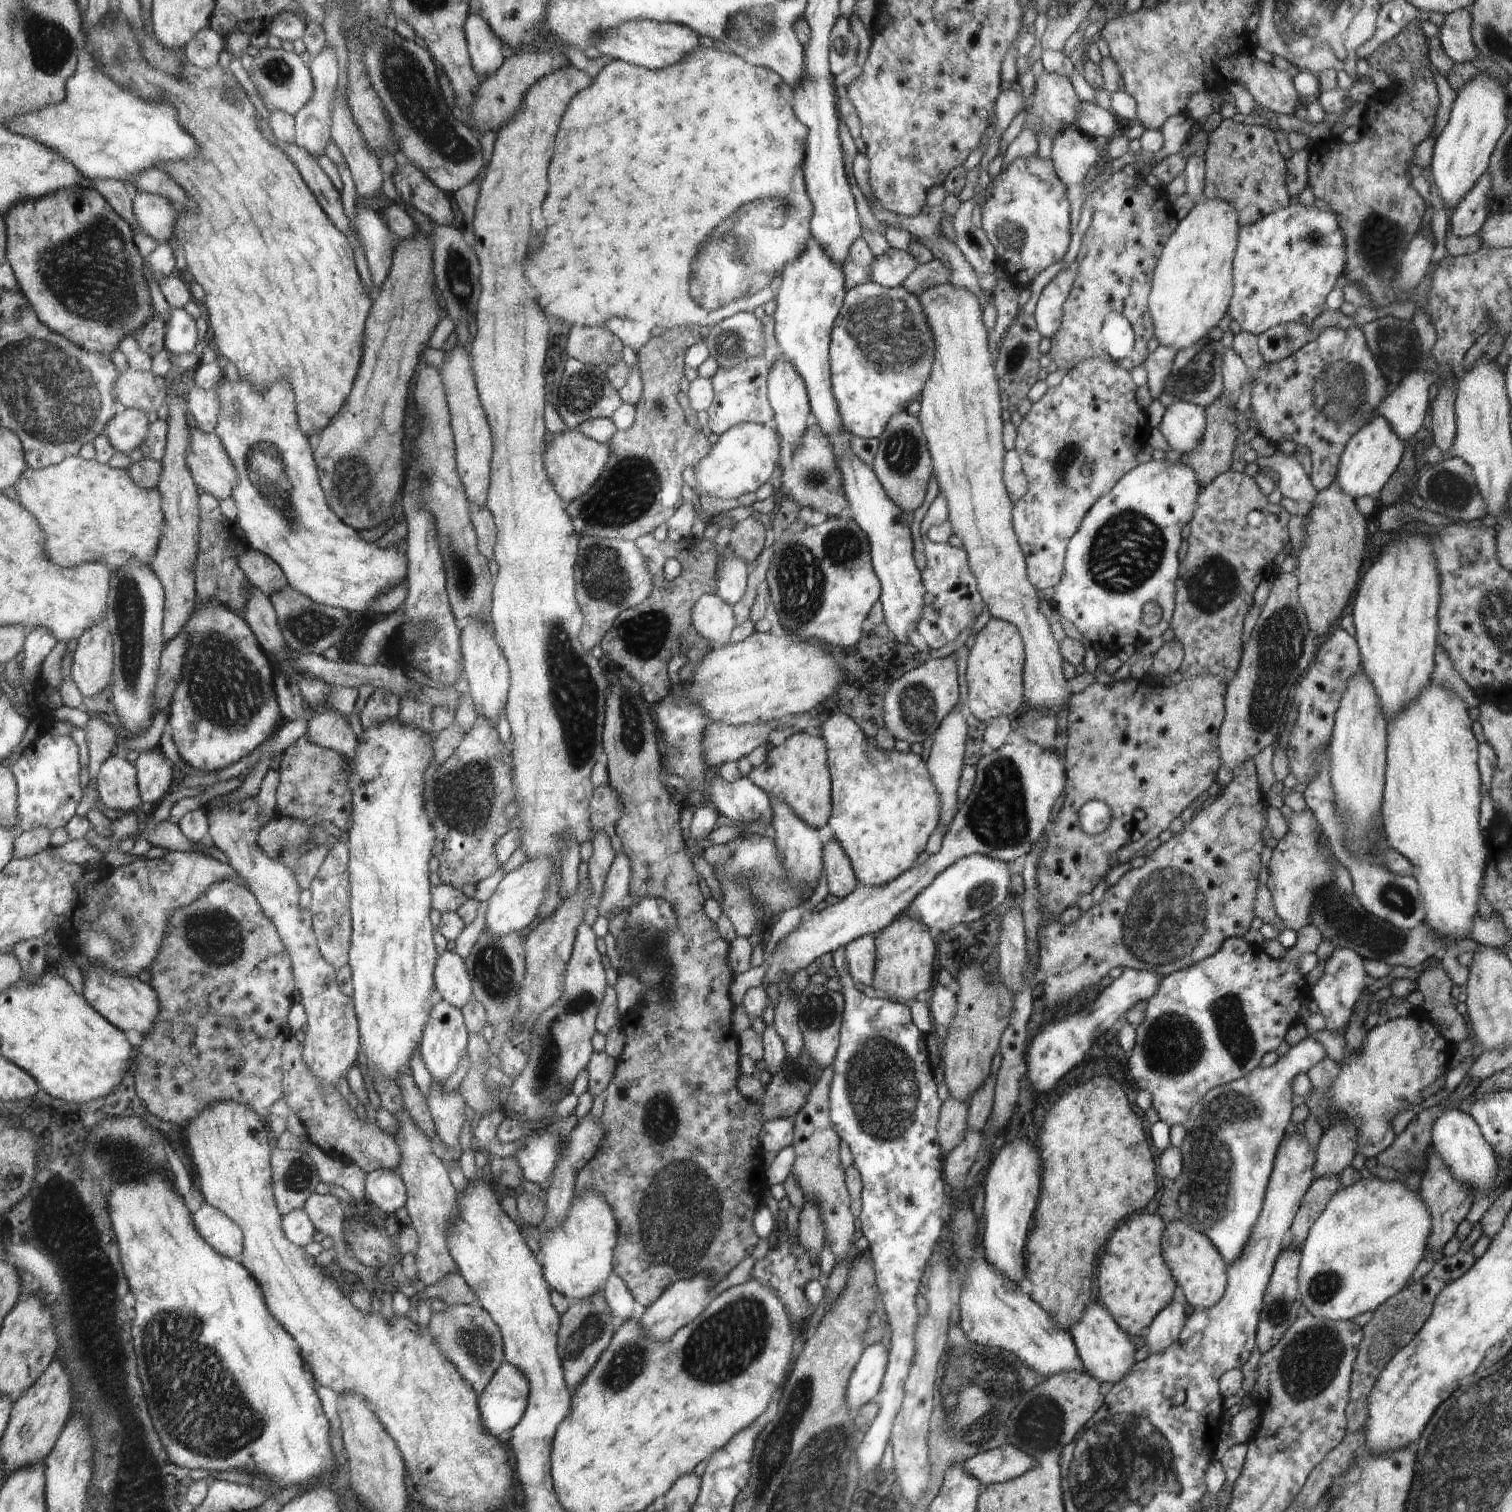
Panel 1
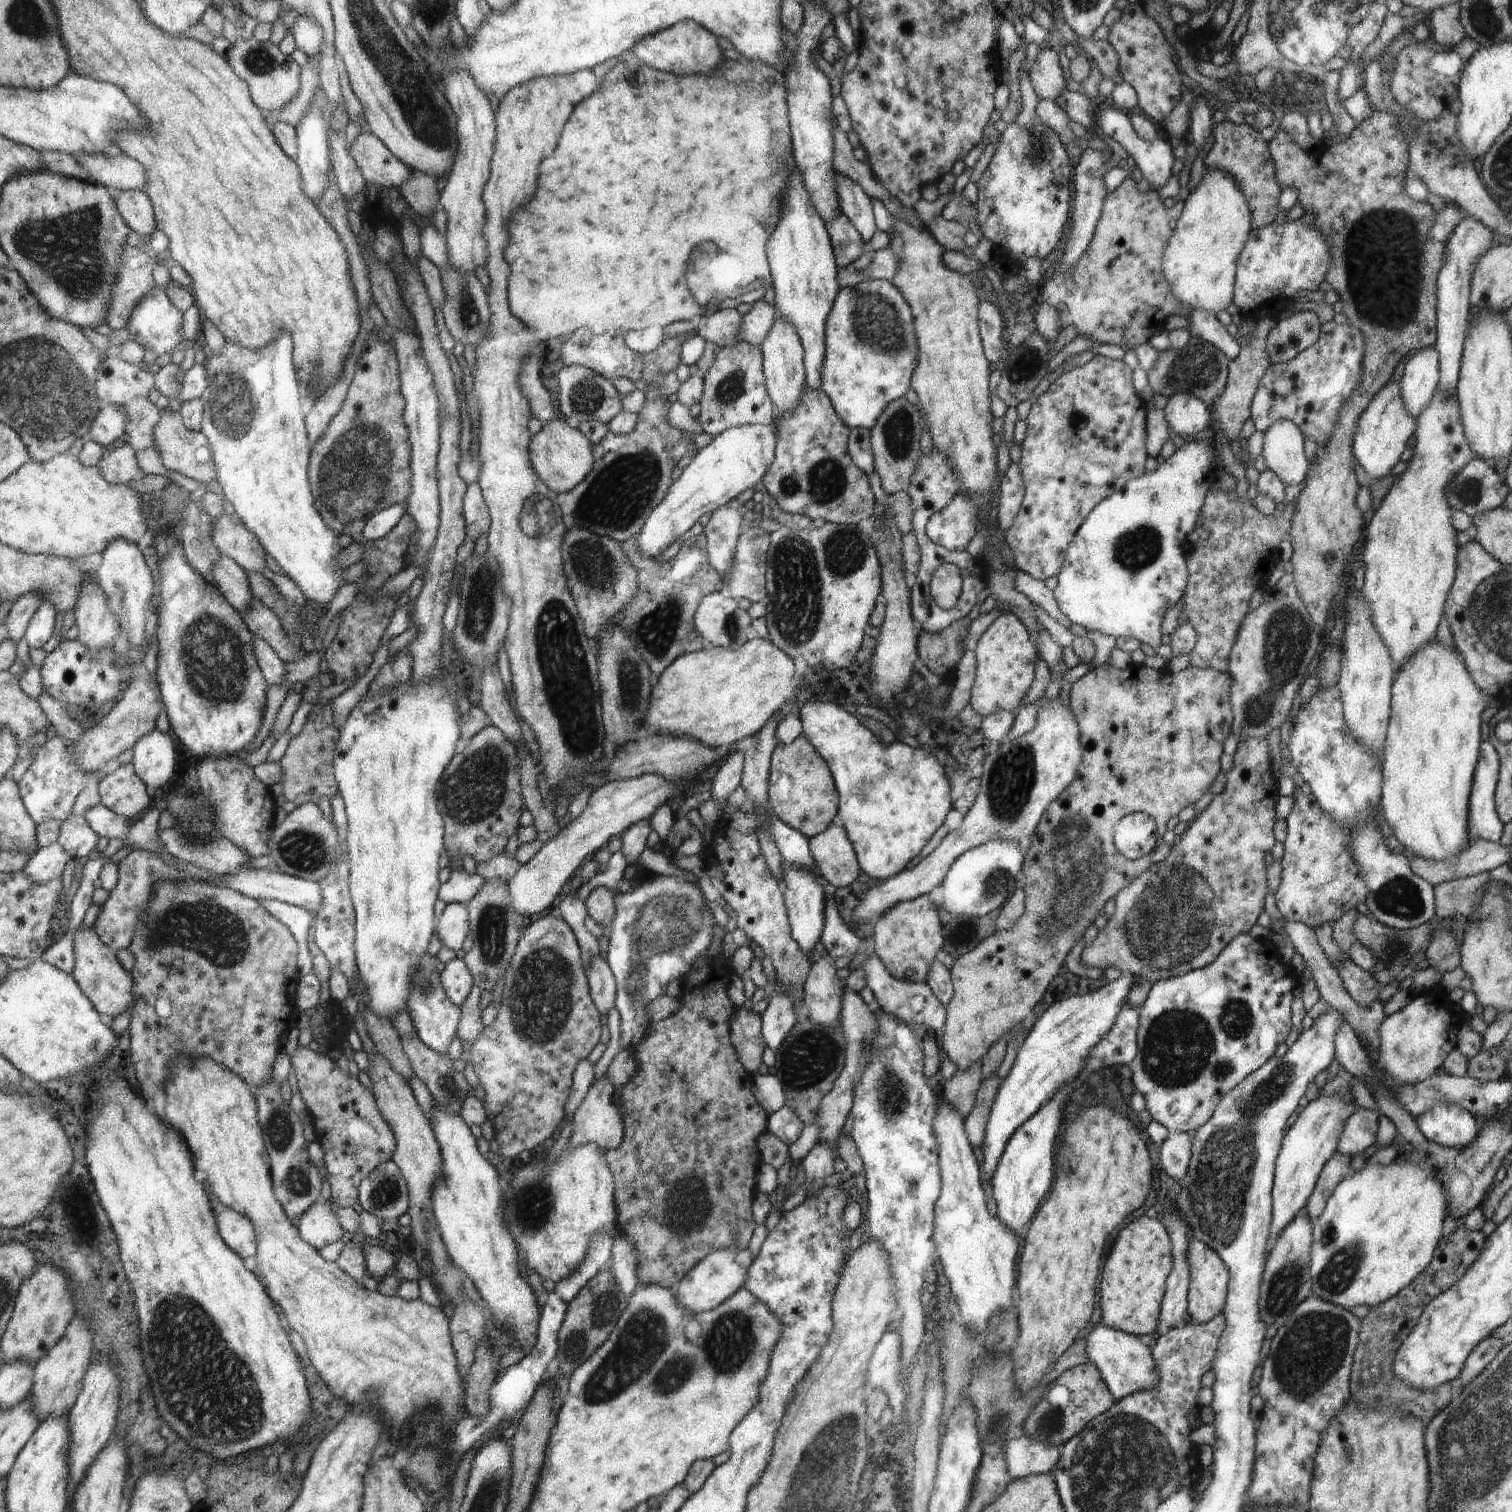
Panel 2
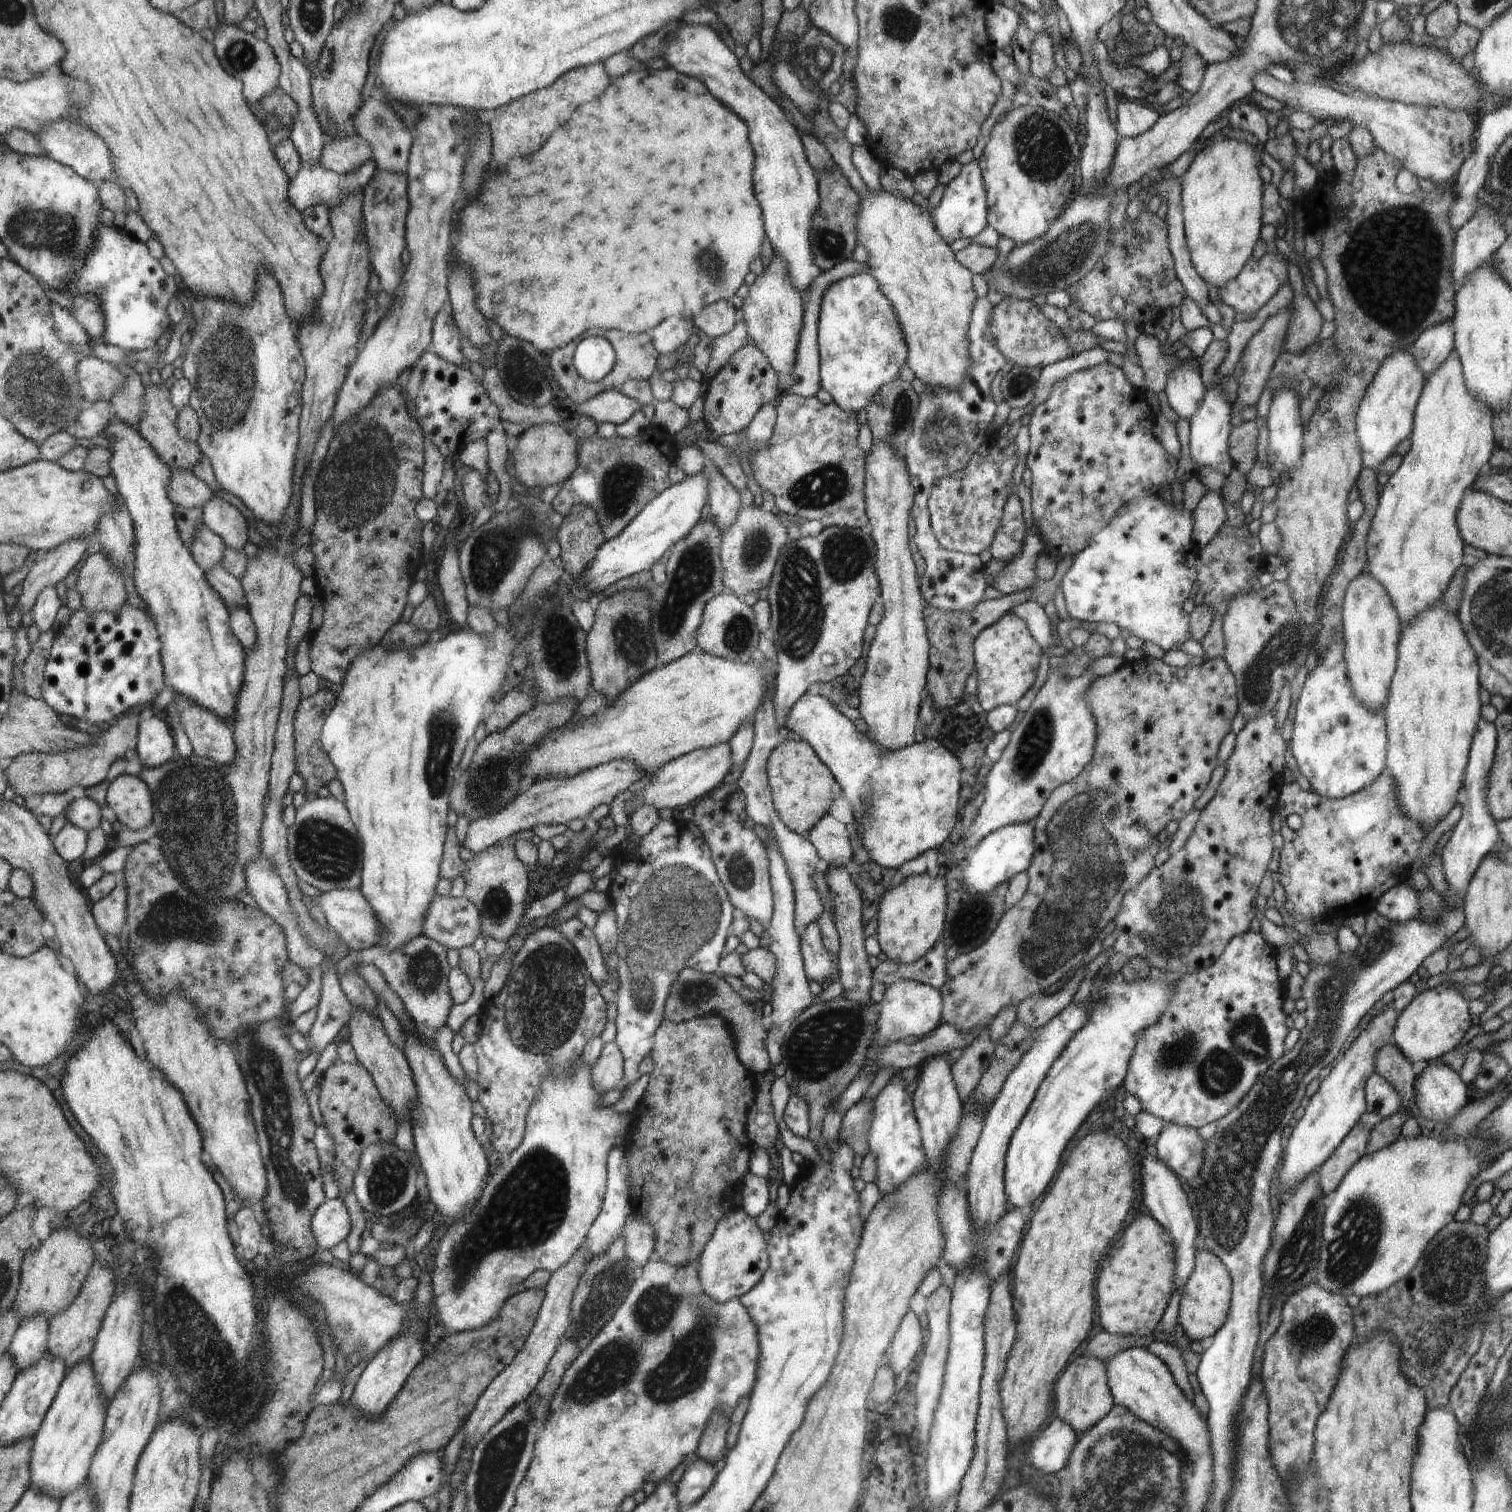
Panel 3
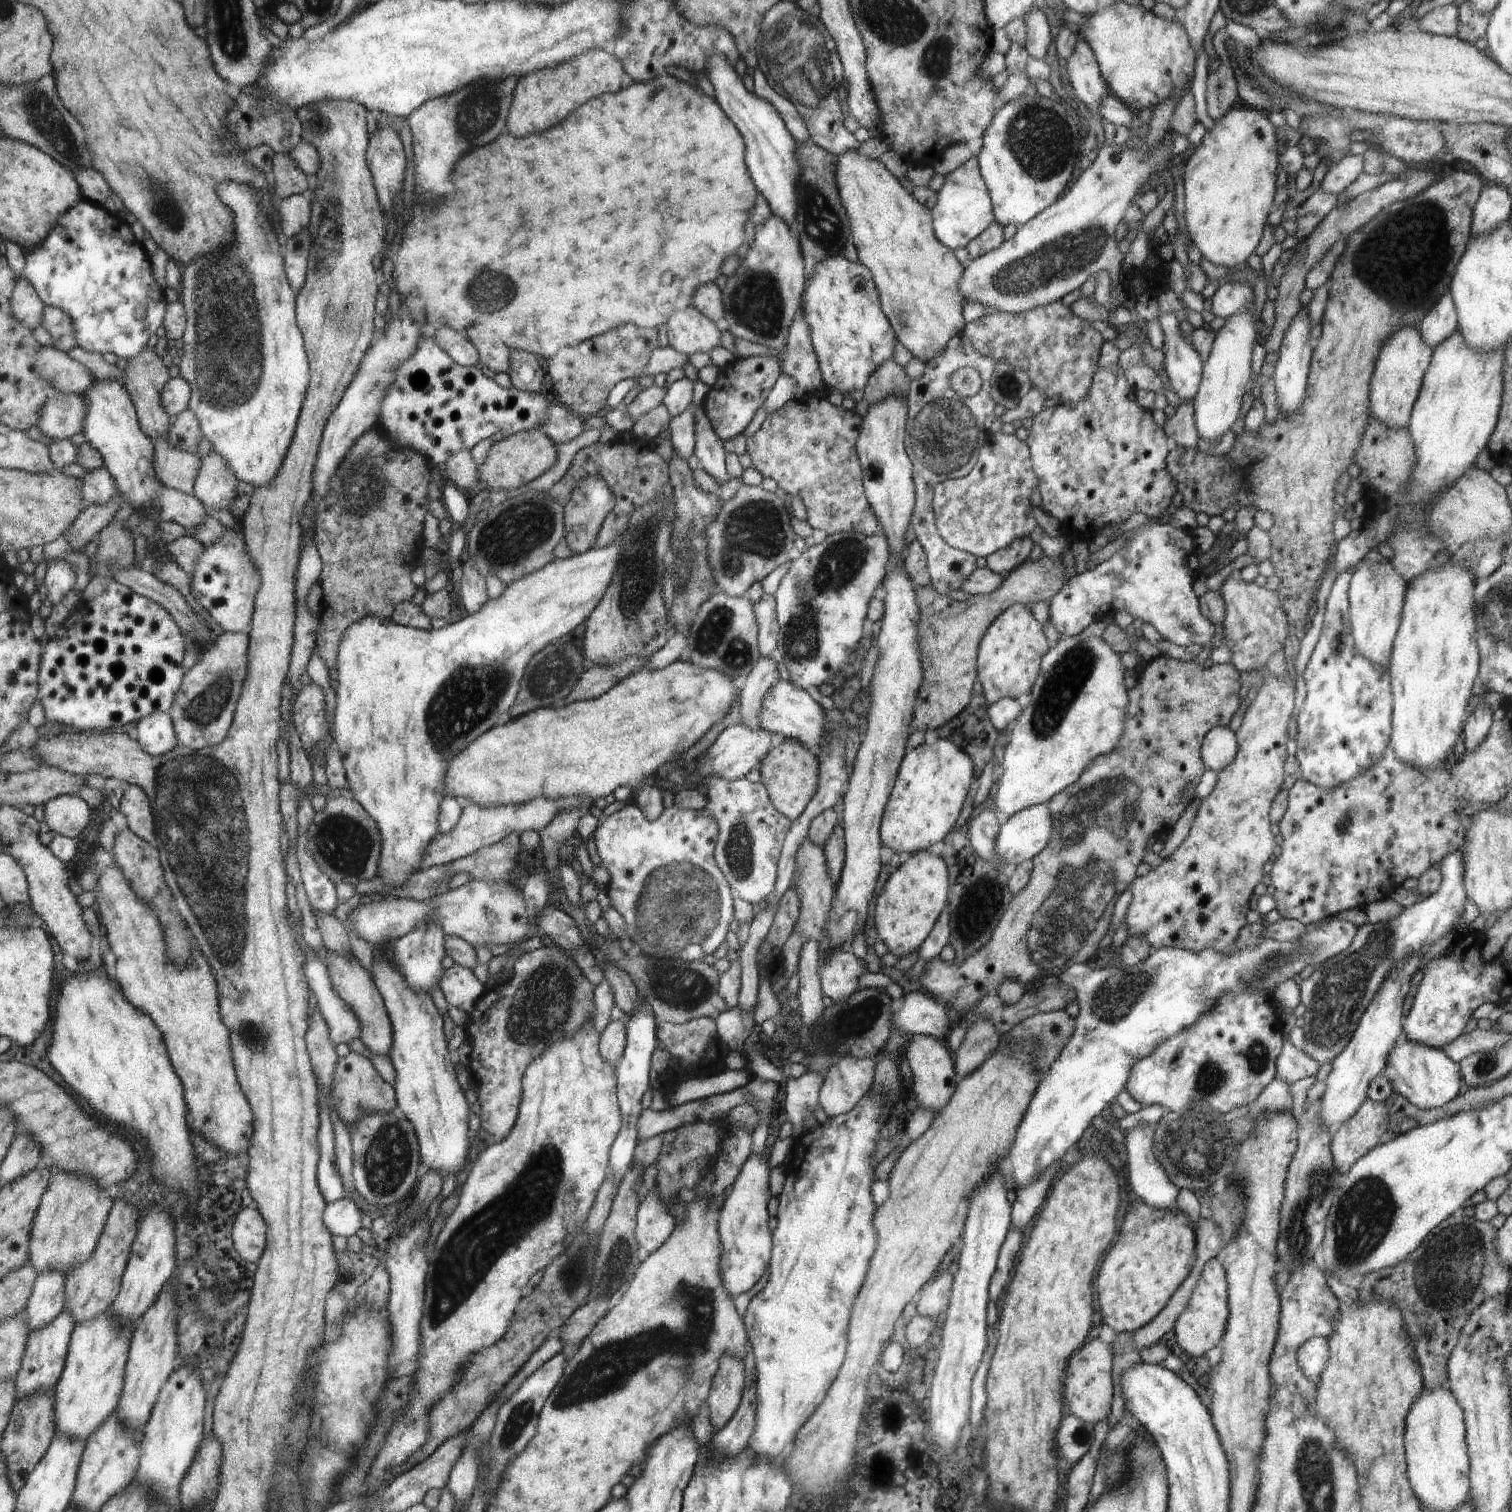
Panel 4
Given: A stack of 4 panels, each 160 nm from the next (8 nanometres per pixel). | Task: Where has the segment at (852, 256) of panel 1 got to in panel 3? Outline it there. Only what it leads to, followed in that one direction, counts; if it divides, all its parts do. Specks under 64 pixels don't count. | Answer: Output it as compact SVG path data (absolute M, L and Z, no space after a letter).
M838 165L824 171L820 176L820 204L813 214L812 234L809 239L812 244L815 263L822 271L834 268L837 264L852 259L852 253L857 246L855 222L861 196L852 188L846 175Z

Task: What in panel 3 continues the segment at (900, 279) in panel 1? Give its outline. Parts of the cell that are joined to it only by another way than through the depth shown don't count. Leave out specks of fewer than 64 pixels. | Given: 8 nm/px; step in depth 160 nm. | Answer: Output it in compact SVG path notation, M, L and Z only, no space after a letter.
M848 259L829 268L828 270L821 271L817 276L814 283L810 283L809 287L804 291L804 324L798 337L798 346L796 347L796 360L791 370L792 385L789 386L789 391L795 395L810 398L816 397L816 393L821 388L821 376L819 374L819 348L817 345L817 322L819 313L817 308L820 307L824 291L834 282L841 278L852 276L853 274L865 272L866 264L860 264Z

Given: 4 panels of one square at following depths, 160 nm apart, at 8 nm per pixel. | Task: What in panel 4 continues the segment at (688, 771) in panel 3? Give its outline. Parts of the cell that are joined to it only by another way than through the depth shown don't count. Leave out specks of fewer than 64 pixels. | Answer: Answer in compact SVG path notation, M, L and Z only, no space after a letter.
M742 723L733 724L727 727L719 734L716 741L708 748L709 752L699 761L695 767L697 774L693 779L682 779L683 784L689 782L699 783L702 777L706 775L718 775L726 780L746 778L746 774L760 762L764 762L762 758L767 758L766 752L770 750L770 742L772 742L772 734L770 731L750 728Z

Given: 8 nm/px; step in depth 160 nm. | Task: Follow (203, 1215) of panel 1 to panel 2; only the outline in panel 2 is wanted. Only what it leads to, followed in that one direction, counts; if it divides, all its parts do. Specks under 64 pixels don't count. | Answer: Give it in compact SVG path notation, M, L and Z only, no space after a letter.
M216 1204L218 1220L222 1222L222 1236L226 1236L226 1244L238 1252L242 1258L254 1258L258 1248L258 1236L253 1222L242 1213L232 1212L222 1204Z

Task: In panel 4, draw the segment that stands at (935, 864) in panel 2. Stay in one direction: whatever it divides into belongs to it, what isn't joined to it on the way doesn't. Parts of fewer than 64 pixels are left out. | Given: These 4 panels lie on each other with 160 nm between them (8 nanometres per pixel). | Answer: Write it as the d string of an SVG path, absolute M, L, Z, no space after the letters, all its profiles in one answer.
M1062 637L1054 646L1050 649L1050 652L1044 656L1041 663L1041 674L1038 675L1037 683L1033 686L1033 691L1030 692L1030 702L1016 719L1014 728L1010 731L1010 742L1004 750L1004 760L1002 760L1002 767L1000 770L1002 774L997 778L997 787L994 794L994 801L998 811L1008 814L1008 816L1016 815L1017 812L1024 810L1028 807L1033 807L1037 804L1047 803L1054 795L1065 790L1077 782L1081 778L1083 772L1094 764L1094 760L1098 760L1098 757L1102 755L1108 755L1117 748L1117 744L1121 742L1123 733L1126 728L1127 713L1129 712L1130 696L1126 694L1126 684L1124 684L1124 670L1123 662L1121 661L1122 654L1116 652L1102 637Z

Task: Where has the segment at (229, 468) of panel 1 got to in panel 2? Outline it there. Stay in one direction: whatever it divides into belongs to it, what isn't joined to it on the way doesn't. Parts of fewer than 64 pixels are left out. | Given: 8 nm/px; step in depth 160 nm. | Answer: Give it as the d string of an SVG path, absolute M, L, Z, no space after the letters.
M170 408L164 410L162 421L156 426L155 440L155 446L164 466L174 475L180 473L186 477L192 477L200 483L210 483L216 479L210 440L202 432L193 432L192 429L188 429L185 417L181 412L174 412Z

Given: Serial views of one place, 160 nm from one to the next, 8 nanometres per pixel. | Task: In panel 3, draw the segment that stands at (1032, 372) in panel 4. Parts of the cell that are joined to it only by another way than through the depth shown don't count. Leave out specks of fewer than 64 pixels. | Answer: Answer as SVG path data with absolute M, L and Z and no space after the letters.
M1004 298L998 306L994 306L993 319L990 320L990 332L986 334L992 340L1002 356L1011 365L1025 365L1042 368L1058 361L1072 357L1072 348L1060 330L1031 300L1014 300Z

